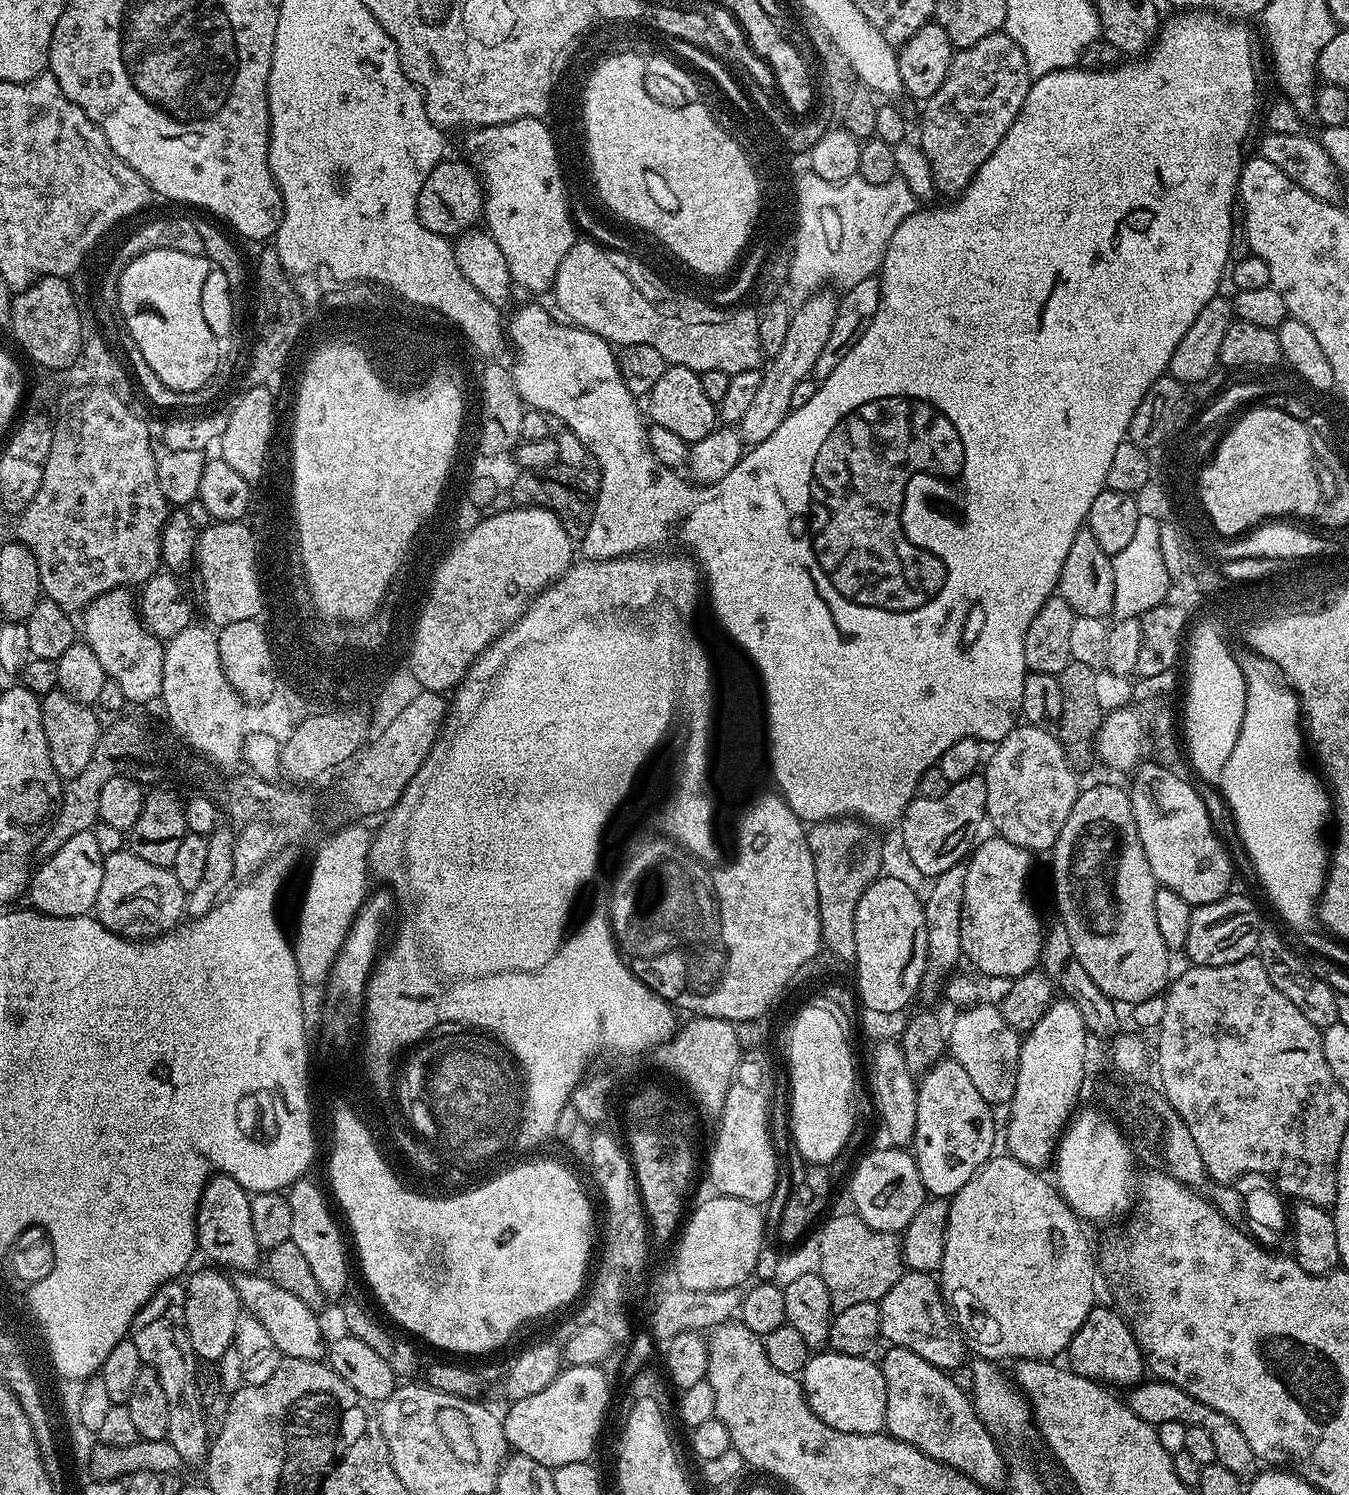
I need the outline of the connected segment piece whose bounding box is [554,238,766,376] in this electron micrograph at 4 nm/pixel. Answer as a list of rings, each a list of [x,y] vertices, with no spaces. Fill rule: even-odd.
[[[580,238],[576,244],[566,254],[566,258],[562,258],[562,262],[558,266],[558,274],[556,275],[556,283],[554,285],[554,293],[556,292],[556,304],[565,312],[567,319],[575,324],[578,328],[585,328],[594,334],[598,334],[603,340],[607,340],[613,346],[627,346],[630,344],[641,344],[642,346],[654,346],[654,350],[658,350],[658,354],[662,354],[665,365],[686,366],[695,372],[705,372],[706,370],[722,370],[728,376],[734,374],[742,374],[742,370],[757,370],[761,367],[762,361],[765,359],[765,352],[760,348],[759,338],[756,333],[759,332],[759,318],[751,307],[739,306],[733,313],[725,312],[723,308],[717,308],[712,312],[712,324],[700,324],[700,328],[688,328],[688,324],[676,324],[676,320],[664,320],[664,316],[656,316],[656,312],[652,312],[652,308],[648,308],[648,304],[644,304],[644,300],[640,300],[640,296],[636,296],[636,292],[632,292],[632,284],[628,284],[628,280],[624,280],[624,276],[620,276],[620,272],[616,272],[616,268],[612,268],[612,264],[608,260],[604,260],[604,256],[600,256],[600,252],[596,252],[595,239]]]

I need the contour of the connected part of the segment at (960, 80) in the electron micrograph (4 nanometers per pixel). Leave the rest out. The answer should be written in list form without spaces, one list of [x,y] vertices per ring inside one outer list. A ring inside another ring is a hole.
[[[1003,30],[974,42],[974,46],[959,49],[953,55],[950,70],[946,74],[946,82],[942,82],[942,86],[929,100],[923,101],[924,113],[920,116],[920,148],[924,151],[925,158],[928,159],[928,168],[932,171],[932,184],[942,195],[948,196],[947,198],[955,198],[966,190],[966,186],[970,186],[970,182],[974,178],[974,174],[982,166],[982,162],[986,162],[986,158],[990,158],[990,154],[994,154],[994,150],[998,150],[998,142],[1002,142],[1002,138],[1006,138],[1010,126],[1018,118],[1018,114],[1026,102],[1028,87],[1031,86],[1033,79],[1033,75],[1028,71],[1026,54],[1021,46],[1018,46],[1018,43],[1014,42],[1014,39],[1010,38]]]

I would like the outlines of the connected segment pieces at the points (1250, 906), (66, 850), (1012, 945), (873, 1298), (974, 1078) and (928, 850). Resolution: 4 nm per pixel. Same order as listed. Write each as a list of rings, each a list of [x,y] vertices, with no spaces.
[[[1223,896],[1218,902],[1197,904],[1190,914],[1190,931],[1186,934],[1183,955],[1189,956],[1195,967],[1226,966],[1242,958],[1253,955],[1260,937],[1260,912],[1248,896]]]
[[[91,830],[82,834],[74,834],[58,854],[47,857],[40,869],[33,871],[30,876],[31,907],[46,916],[86,916],[95,909],[98,890],[102,886],[102,870],[104,869],[102,850],[98,850],[98,842]]]
[[[995,834],[971,849],[965,868],[965,890],[961,910],[963,959],[988,976],[1015,978],[1039,965],[1045,929],[1028,901],[1028,875],[1033,853]]]
[[[854,1212],[829,1218],[819,1225],[819,1273],[826,1282],[826,1290],[830,1290],[833,1313],[847,1310],[849,1306],[858,1306],[858,1302],[879,1302],[906,1271],[901,1237],[895,1232],[883,1232],[866,1226]]]
[[[980,1002],[967,1010],[957,1012],[960,1013],[953,1018],[952,1024],[950,1020],[950,1027],[946,1032],[946,1048],[950,1053],[951,1059],[956,1060],[958,1066],[962,1066],[962,1070],[966,1070],[967,1076],[970,1077],[970,1082],[974,1082],[974,1086],[978,1089],[978,1094],[982,1094],[982,1098],[986,1103],[993,1106],[1011,1104],[1014,1086],[1016,1085],[1018,1058],[1020,1057],[1021,1033],[1015,1032],[1006,1022],[1006,1018],[1002,1018],[999,1007],[995,1003],[983,1004],[983,1002]]]
[[[977,774],[970,778],[962,778],[962,782],[949,784],[942,798],[922,798],[917,795],[908,803],[903,816],[898,821],[903,841],[906,842],[907,853],[922,874],[936,876],[946,873],[951,867],[961,863],[969,855],[969,845],[964,845],[986,820],[986,782],[983,775]]]

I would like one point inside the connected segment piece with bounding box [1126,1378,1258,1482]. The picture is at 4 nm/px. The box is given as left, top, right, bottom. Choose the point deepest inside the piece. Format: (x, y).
(1155, 1401)

